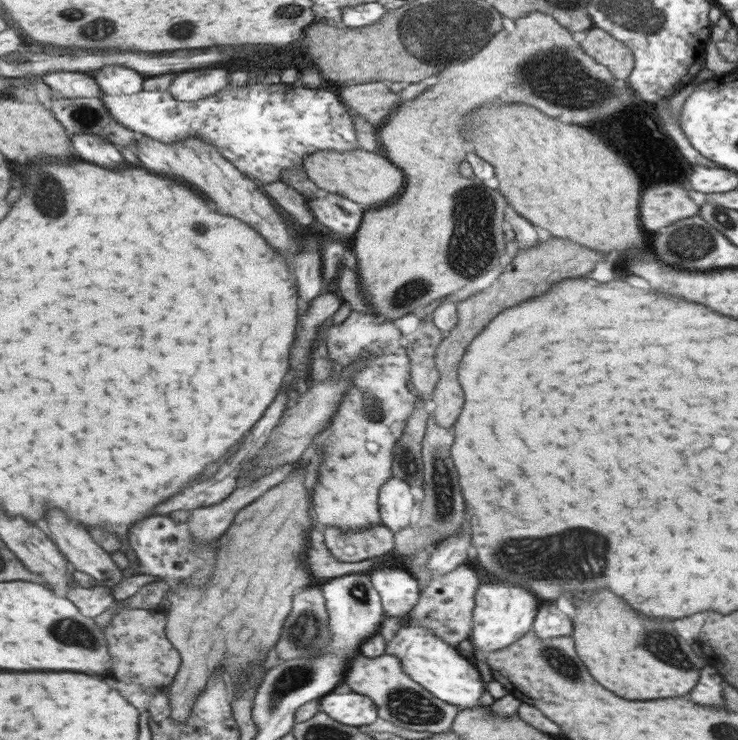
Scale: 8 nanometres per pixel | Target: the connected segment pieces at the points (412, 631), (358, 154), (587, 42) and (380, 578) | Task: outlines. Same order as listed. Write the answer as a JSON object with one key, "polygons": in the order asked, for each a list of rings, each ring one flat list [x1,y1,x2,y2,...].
{"polygons":[[[405,622,401,623,401,628,395,636,384,644,385,654,395,654,411,679,430,691,441,702,457,706,460,711,479,704,479,698,483,694,483,682,479,680,479,674,469,664,469,660,463,660,455,649,455,646,449,646,430,631,422,627,408,626]],[[353,150,349,152,319,151,303,158,302,168,307,178,320,190,329,194,339,194,358,204,363,210,383,206,395,200,403,188,401,170,381,152]],[[591,27,586,31,585,39,579,43,582,50,586,52,595,62,607,66,607,70,614,75,614,78,620,83,622,78,627,76,627,58,631,58,631,52,625,48,621,41,613,40,611,44,605,40,603,28]],[[373,567,368,574,374,589,381,596,385,616,403,618,417,603,418,584,409,572,395,567]]]}

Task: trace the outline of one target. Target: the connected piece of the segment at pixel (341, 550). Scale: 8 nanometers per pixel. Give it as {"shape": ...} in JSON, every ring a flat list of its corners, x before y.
{"shape":[[383,524,347,532,327,525,323,531,323,544,339,562,373,560,375,556,391,553,393,533]]}

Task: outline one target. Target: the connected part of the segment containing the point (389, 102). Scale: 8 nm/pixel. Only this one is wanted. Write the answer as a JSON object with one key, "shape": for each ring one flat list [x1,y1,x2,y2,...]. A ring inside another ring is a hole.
{"shape":[[384,81,343,86,339,96,352,113,375,126,383,124,391,110,402,103,399,95,389,90]]}

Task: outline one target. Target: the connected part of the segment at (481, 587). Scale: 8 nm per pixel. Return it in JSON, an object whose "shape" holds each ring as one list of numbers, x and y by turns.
{"shape":[[479,584,474,595,474,608,472,611,472,628,468,640,472,650,493,652,513,644,525,636,534,623,539,608,539,600,533,598,527,590,511,584]]}

